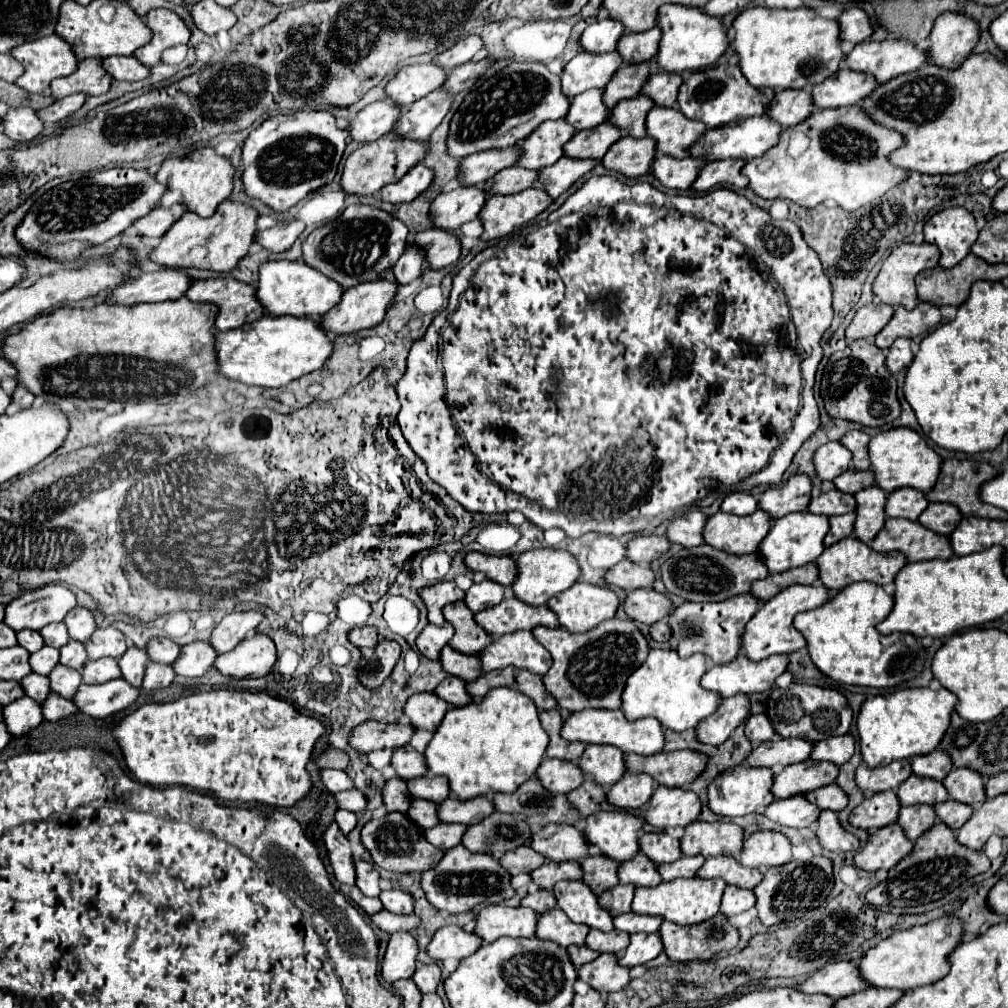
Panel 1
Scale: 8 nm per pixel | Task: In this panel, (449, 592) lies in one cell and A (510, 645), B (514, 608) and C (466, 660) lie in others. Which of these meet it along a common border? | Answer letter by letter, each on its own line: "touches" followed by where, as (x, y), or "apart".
A: apart
B: apart
C: apart

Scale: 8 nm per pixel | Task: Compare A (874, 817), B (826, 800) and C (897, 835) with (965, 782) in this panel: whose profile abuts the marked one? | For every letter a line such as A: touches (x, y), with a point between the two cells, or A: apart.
A: apart
B: apart
C: apart

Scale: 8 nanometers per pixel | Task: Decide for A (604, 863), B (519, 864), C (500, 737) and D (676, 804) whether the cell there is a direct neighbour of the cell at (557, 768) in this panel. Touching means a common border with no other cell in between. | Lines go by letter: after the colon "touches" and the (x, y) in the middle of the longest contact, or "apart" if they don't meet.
A: apart
B: apart
C: touches (540, 765)
D: apart

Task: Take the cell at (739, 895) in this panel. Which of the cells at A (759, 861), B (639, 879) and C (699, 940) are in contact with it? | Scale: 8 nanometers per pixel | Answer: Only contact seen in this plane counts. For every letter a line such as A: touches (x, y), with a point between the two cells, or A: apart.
A: apart
B: apart
C: touches (725, 915)

